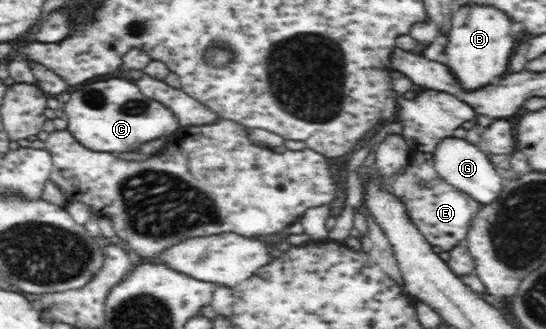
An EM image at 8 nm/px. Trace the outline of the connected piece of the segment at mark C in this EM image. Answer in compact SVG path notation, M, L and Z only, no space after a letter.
M112 78L106 82L92 82L76 86L63 107L67 130L85 148L97 152L130 152L142 144L161 136L172 136L180 127L173 111L157 99L146 97L136 84Z

